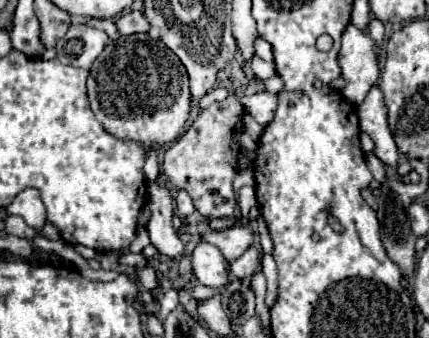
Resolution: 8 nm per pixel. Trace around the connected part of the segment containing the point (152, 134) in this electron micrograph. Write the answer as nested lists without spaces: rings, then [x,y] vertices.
[[[134,33],[110,41],[88,75],[88,99],[96,119],[114,137],[142,145],[176,141],[192,111],[188,73],[180,59],[148,33]]]

